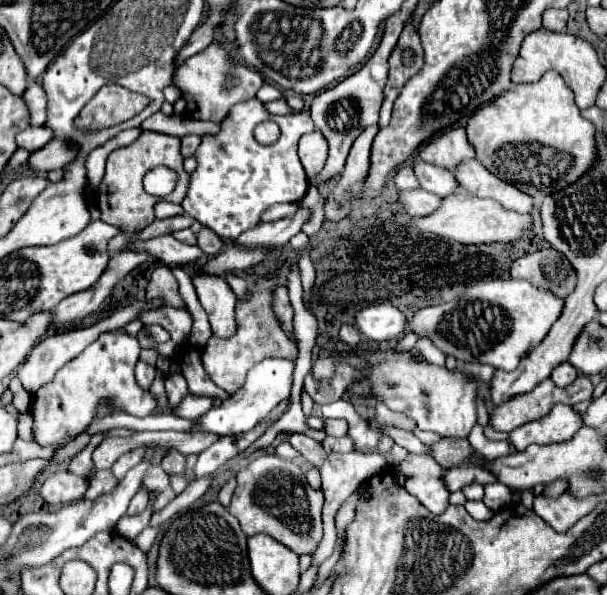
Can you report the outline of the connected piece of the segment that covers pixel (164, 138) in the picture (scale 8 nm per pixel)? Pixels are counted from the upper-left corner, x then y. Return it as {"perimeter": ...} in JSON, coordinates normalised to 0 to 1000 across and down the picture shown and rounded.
{"perimeter":[[[234,222],[231,232],[224,239],[217,239],[208,249],[194,249],[178,262],[175,272],[175,296],[168,303],[168,309],[161,313],[161,346],[168,356],[168,370],[188,380],[204,380],[204,387],[234,387],[244,376],[254,373],[254,343],[264,339],[260,329],[247,329],[237,319],[237,296],[244,286],[257,282],[257,279],[273,279],[280,286],[287,286],[293,292],[293,309],[287,316],[283,326],[273,329],[277,339],[290,339],[297,343],[306,316],[310,316],[310,292],[300,282],[303,266],[297,266],[297,232],[290,229],[277,229],[277,225],[264,225],[264,222]]]}

